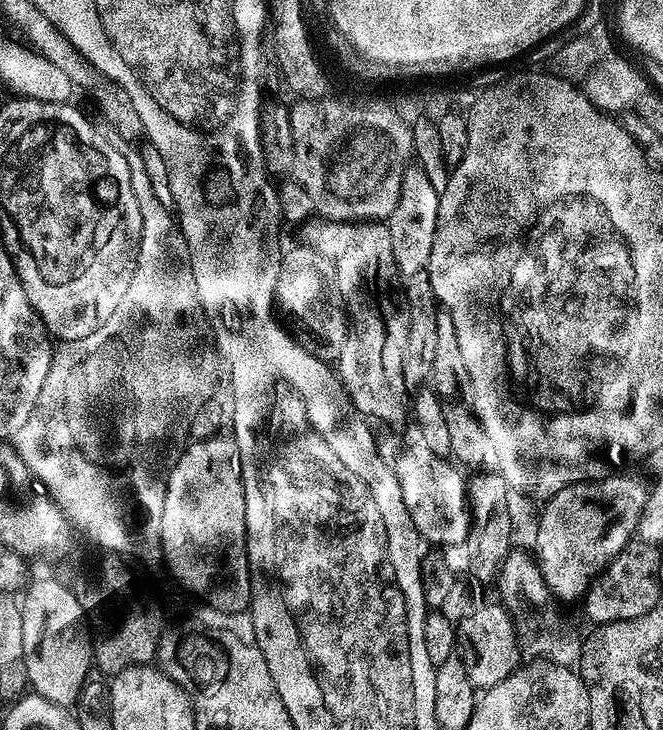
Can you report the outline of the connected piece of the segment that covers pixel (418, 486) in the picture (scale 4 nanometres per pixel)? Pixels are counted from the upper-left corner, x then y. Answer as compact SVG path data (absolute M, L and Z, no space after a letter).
M423 446L408 448L400 457L394 460L394 473L397 484L401 490L402 502L406 504L406 510L414 522L414 526L419 530L421 537L428 540L429 545L444 546L440 544L463 545L468 538L468 526L470 517L468 514L468 499L466 497L466 476L463 476L461 469L455 463L447 459L430 454Z

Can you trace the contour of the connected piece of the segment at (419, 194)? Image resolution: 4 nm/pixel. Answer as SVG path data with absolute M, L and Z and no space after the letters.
M412 162L402 174L398 202L388 215L387 225L390 230L390 246L394 246L394 262L401 277L407 278L427 269L430 262L430 246L434 246L434 230L438 224L438 202L440 192L434 190L426 170Z

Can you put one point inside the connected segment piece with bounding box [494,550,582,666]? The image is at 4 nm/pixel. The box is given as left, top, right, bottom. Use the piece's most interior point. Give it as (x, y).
(538, 637)

